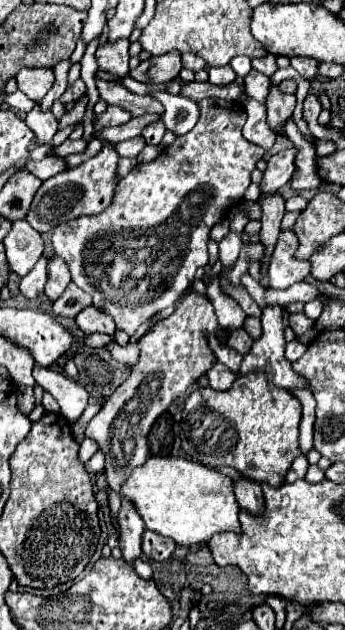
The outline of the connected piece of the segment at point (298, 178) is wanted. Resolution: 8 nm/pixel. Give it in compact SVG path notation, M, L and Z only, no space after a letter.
M294 118L284 124L284 130L288 138L294 142L296 148L296 158L294 158L294 178L290 180L290 188L300 192L300 190L316 190L320 188L322 180L318 176L316 168L316 150L314 146L300 134L298 126L294 124Z

